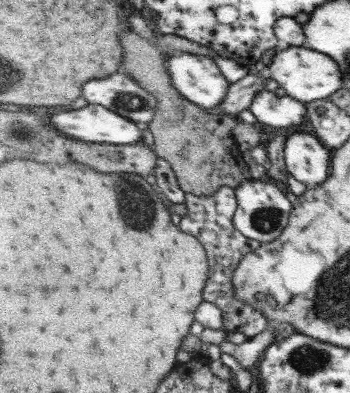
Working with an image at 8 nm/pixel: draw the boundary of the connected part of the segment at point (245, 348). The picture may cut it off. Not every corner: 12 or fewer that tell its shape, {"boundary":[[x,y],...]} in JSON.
{"boundary":[[276,327],[240,344],[223,340],[220,353],[232,354],[246,369],[255,369],[263,353],[278,340]]}

